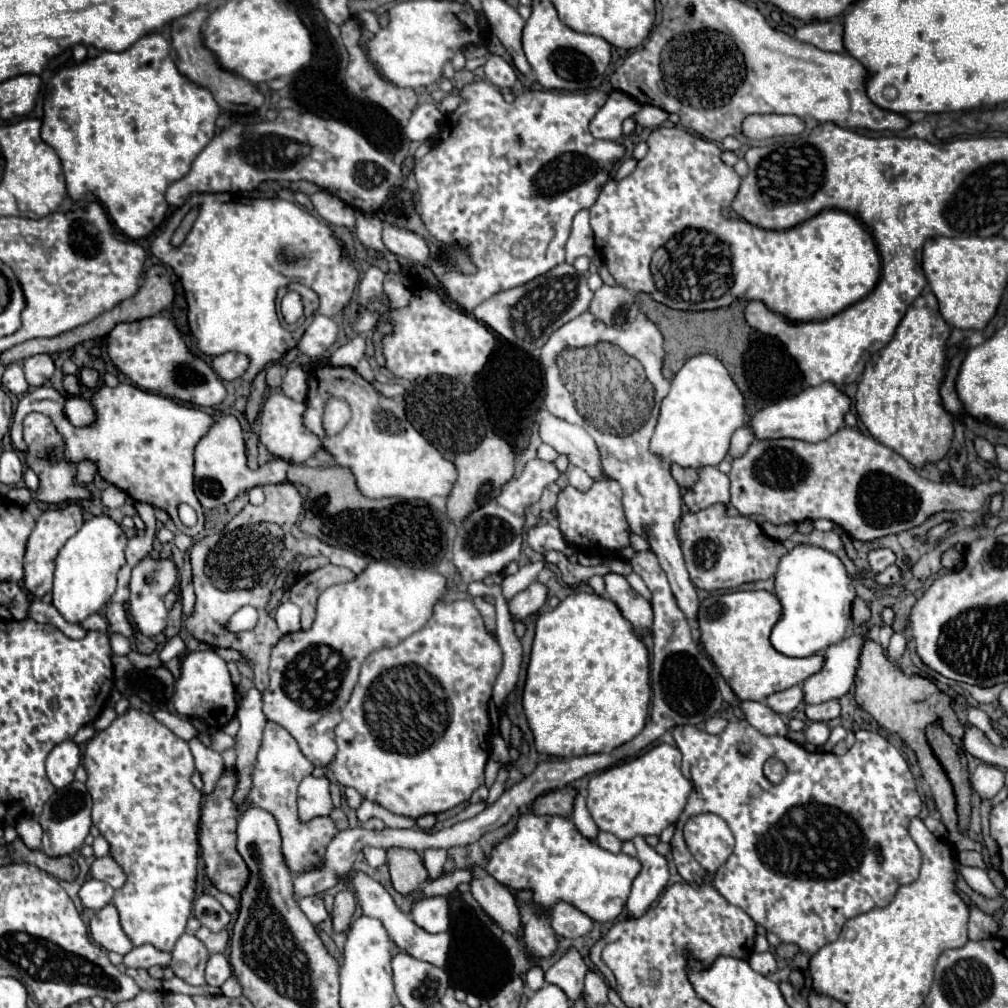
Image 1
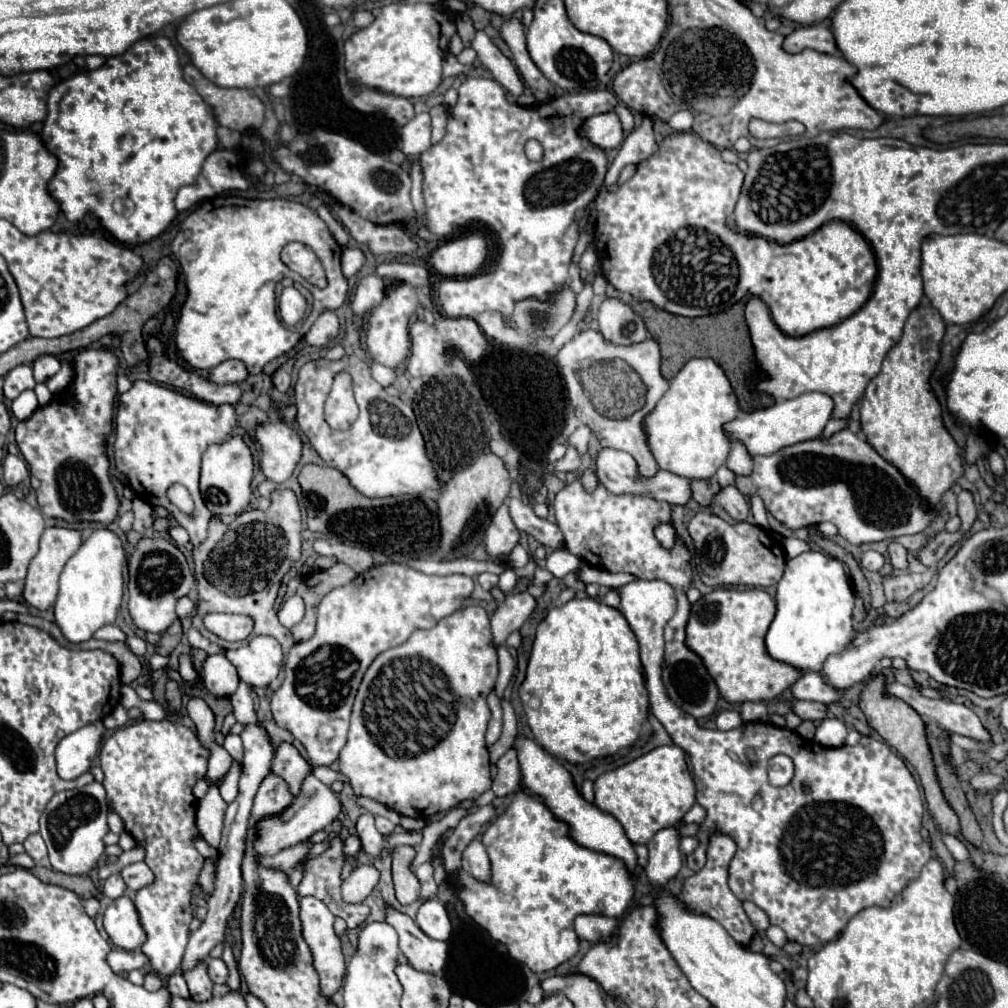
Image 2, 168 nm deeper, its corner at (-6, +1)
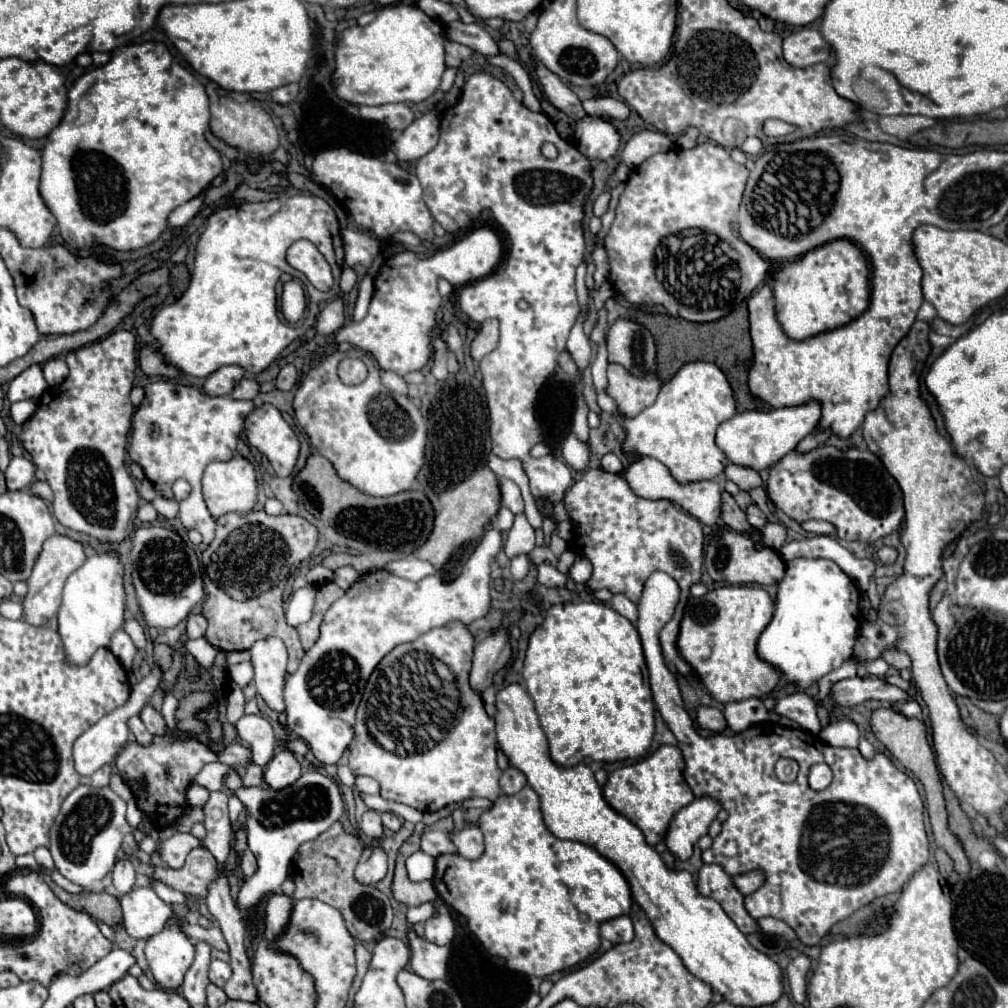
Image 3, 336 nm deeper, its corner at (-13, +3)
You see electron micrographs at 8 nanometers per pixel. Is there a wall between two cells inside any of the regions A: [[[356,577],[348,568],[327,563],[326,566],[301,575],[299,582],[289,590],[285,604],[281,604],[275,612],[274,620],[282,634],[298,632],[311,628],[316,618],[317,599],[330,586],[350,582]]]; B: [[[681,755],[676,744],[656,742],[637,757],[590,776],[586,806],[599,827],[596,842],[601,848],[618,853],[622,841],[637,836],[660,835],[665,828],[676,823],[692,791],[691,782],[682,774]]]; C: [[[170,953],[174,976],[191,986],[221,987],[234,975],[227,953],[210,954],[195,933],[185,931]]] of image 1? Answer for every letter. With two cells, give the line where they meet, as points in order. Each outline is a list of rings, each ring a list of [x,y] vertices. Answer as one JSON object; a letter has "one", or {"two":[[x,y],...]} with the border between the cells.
{"A":{"two":[[286,599],[292,601],[300,609],[299,623],[301,628]]},"B":{"two":[[600,831],[614,833],[622,840]]},"C":{"two":[[210,954],[204,969],[204,978],[207,984]]}}

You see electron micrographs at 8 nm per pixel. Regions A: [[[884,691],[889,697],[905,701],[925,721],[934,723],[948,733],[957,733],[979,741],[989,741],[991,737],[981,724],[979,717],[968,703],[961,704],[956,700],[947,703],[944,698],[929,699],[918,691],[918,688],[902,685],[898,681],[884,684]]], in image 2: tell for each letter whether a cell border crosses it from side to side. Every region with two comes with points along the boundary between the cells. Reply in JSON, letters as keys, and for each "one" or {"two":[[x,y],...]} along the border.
{"A":"one"}

